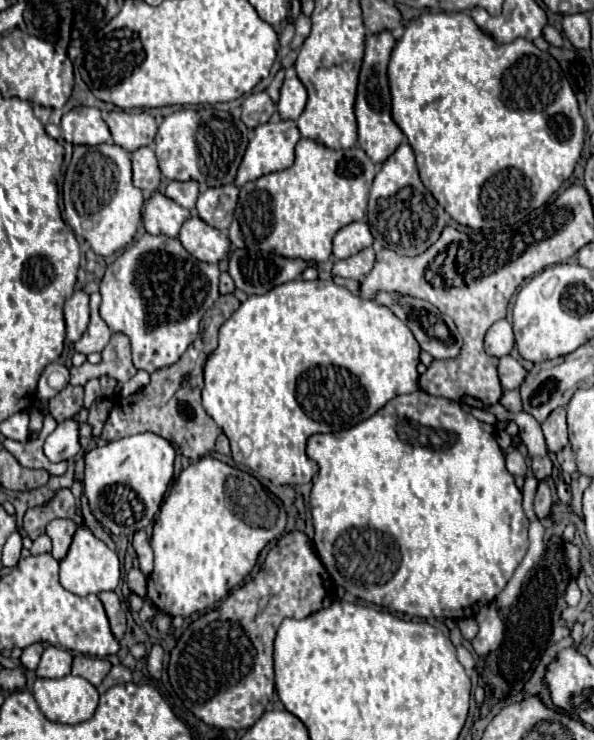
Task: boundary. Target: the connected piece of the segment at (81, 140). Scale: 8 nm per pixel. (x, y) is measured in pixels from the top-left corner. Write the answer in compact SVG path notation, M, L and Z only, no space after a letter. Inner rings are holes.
M77 107L61 119L63 139L72 145L98 146L110 142L110 130L98 108Z

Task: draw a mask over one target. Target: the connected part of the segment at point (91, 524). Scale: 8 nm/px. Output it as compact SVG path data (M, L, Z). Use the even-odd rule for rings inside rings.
M82 496L80 500L81 513L84 519L85 525L91 530L91 532L100 540L102 540L110 549L115 550L116 546L109 533L107 533L101 524L94 518L91 513L88 500L85 496Z

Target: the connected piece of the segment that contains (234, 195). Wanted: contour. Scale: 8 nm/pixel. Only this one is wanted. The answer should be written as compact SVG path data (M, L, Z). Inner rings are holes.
M220 186L220 188L208 188L198 196L196 202L196 212L198 216L218 228L218 230L228 230L232 222L232 214L238 202L238 188L236 186Z

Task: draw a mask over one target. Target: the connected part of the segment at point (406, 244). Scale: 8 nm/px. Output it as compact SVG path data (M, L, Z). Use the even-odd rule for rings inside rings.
M402 142L398 150L382 164L382 170L376 174L370 188L368 200L368 224L376 242L384 248L388 246L402 256L418 256L426 252L446 228L448 214L438 206L434 196L426 190L418 176L414 162L414 152L408 142Z

